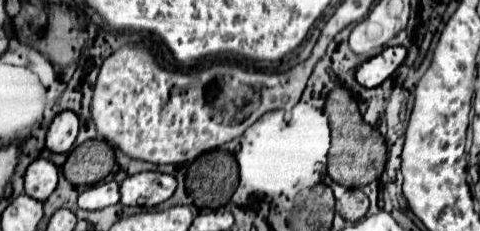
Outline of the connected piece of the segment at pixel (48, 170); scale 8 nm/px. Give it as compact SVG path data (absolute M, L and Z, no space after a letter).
M38 158L28 166L24 176L24 188L26 188L26 194L32 196L34 200L40 200L40 202L48 200L56 184L58 184L58 168L50 160Z

